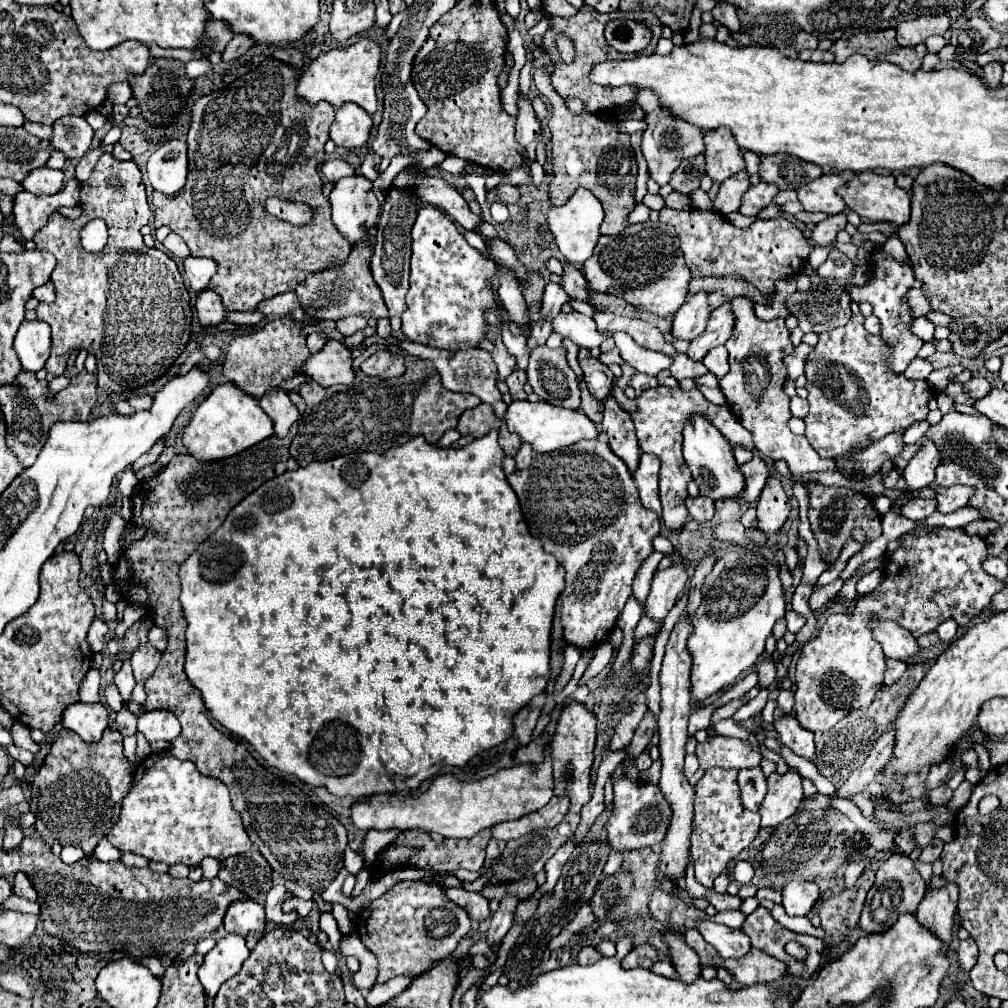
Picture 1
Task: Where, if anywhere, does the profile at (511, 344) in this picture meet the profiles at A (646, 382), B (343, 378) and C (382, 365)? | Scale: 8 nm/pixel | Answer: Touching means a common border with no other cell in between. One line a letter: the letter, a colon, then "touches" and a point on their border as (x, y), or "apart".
A: apart
B: apart
C: apart

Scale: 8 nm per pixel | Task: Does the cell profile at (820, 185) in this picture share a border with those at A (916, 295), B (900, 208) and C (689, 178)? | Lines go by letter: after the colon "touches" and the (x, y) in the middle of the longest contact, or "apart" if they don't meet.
A: apart
B: touches (840, 196)
C: apart

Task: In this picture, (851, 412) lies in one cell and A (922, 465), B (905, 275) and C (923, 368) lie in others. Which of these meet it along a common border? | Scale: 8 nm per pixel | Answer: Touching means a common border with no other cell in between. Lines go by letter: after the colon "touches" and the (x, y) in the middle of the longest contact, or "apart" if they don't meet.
A: apart
B: touches (887, 356)
C: touches (912, 379)

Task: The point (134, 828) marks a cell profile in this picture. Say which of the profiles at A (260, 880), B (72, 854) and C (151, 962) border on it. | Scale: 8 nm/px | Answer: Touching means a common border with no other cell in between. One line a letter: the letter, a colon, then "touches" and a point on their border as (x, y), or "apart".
A: touches (236, 854)
B: apart
C: apart

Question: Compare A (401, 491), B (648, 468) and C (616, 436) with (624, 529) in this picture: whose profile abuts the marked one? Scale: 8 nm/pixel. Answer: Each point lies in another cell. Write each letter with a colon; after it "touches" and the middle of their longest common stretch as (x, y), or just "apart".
A: touches (537, 537)
B: touches (640, 500)
C: touches (619, 458)

